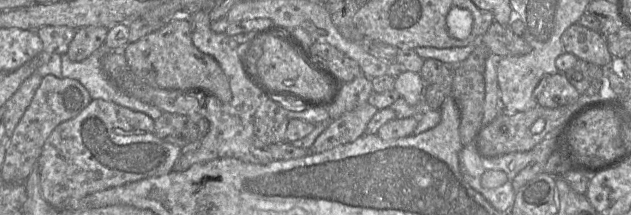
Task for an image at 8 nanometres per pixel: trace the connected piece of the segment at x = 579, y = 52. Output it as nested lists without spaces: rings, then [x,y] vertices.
[[[573,24],[563,33],[561,40],[566,53],[573,54],[579,60],[592,63],[603,70],[606,70],[613,60],[608,51],[605,37],[600,32],[595,32],[579,24]]]

